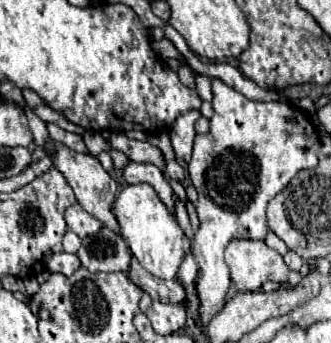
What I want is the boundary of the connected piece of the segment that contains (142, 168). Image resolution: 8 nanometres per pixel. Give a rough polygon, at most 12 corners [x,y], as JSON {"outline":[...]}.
{"outline":[[131,161],[123,169],[127,183],[151,185],[159,199],[175,211],[175,193],[151,163]]}

